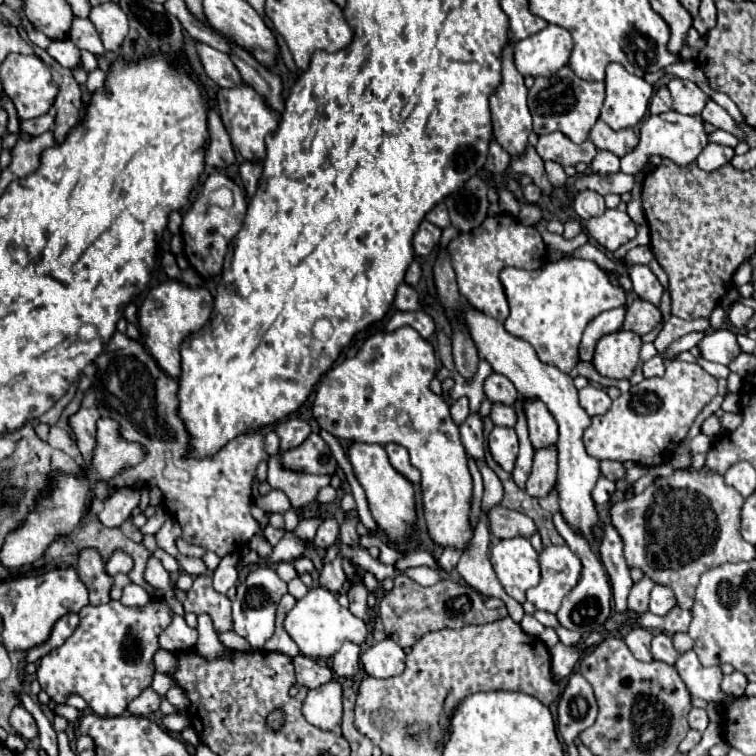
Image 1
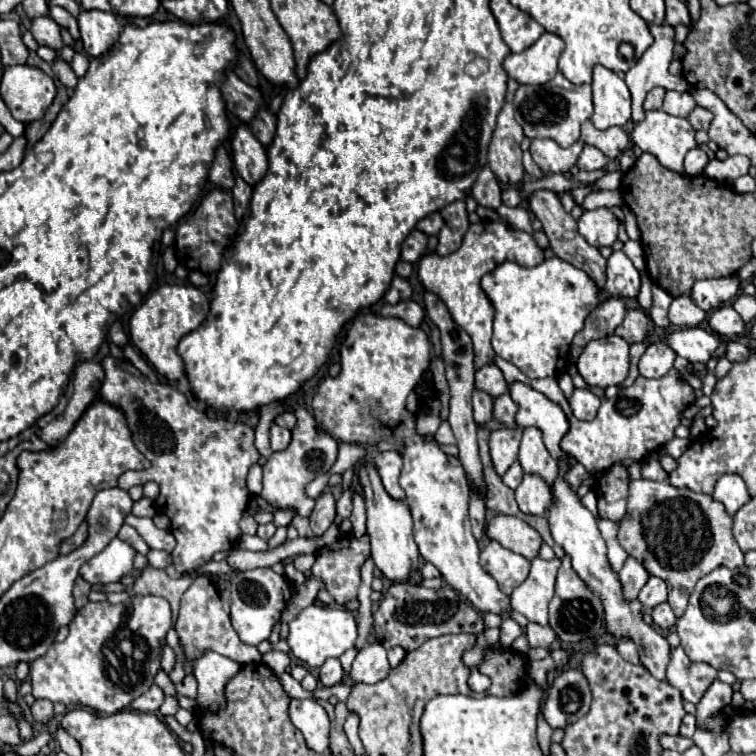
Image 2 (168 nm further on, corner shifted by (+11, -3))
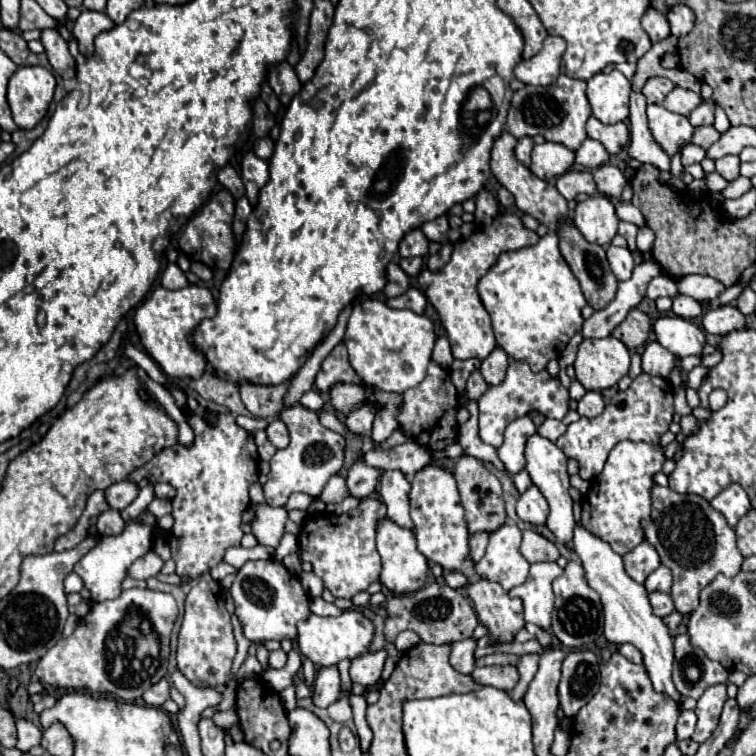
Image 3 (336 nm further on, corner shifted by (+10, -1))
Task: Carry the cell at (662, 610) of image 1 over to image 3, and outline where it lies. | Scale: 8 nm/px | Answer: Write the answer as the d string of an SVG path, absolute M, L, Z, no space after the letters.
M659 566L645 580L647 592L669 592L671 590L671 572L665 566Z

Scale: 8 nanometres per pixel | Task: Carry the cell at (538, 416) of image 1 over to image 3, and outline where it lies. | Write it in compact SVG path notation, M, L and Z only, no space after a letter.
M535 432L533 436L527 438L525 444L525 458L527 458L527 466L525 470L529 472L533 484L541 490L541 494L547 498L549 502L549 516L547 516L547 528L557 536L559 542L569 542L573 536L573 526L575 526L575 518L573 518L573 500L569 496L569 474L567 474L567 456L547 438L543 438L539 432Z

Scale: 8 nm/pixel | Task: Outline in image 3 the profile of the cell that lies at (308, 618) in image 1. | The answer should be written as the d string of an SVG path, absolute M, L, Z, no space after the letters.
M345 610L337 618L323 618L311 614L309 618L297 622L297 646L305 658L315 666L331 666L343 658L357 658L367 652L373 638L373 624L357 610Z

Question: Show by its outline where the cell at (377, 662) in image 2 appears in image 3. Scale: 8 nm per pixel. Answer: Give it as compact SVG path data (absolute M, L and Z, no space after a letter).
M377 650L377 652L365 652L351 662L351 682L357 684L375 684L381 678L383 664L387 660L387 650Z

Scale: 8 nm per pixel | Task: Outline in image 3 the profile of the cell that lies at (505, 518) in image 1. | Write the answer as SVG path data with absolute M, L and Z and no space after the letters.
M523 530L523 542L521 542L521 554L533 564L533 562L549 562L559 558L559 550L553 542L549 542L545 536L537 534L535 530Z

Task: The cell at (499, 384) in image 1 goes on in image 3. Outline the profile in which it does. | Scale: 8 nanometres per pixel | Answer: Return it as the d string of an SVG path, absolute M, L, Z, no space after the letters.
M495 348L483 362L481 362L481 376L485 378L487 384L491 386L497 386L503 382L505 378L505 372L507 372L507 366L509 366L509 358L507 354L501 350L501 348Z

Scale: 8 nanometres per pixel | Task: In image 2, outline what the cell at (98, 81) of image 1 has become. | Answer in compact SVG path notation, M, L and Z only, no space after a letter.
M76 52L74 58L72 58L72 64L70 64L70 66L72 66L72 70L76 72L76 76L82 78L82 76L86 74L86 70L88 70L88 56Z

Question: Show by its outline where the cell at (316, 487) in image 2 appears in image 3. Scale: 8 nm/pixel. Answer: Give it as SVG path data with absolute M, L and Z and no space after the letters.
M291 494L289 502L285 504L285 508L287 510L295 510L295 508L297 510L307 510L311 502L313 502L313 498L309 494Z

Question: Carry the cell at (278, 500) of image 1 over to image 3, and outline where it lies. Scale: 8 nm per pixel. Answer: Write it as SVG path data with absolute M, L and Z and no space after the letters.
M365 498L359 502L357 508L353 508L347 514L335 516L335 524L331 514L319 514L319 516L309 516L305 520L305 526L299 534L299 552L301 560L309 560L313 564L313 572L323 580L325 588L335 596L335 598L353 598L357 592L367 590L371 582L379 580L381 574L381 558L375 548L375 522L385 516L385 506L375 500L375 498Z

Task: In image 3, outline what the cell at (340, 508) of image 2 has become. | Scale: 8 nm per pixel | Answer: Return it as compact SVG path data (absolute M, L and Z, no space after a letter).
M359 458L359 460L351 466L349 476L347 476L349 496L359 498L359 500L369 498L369 496L375 492L375 488L377 488L379 476L381 476L381 470L367 466L367 464Z

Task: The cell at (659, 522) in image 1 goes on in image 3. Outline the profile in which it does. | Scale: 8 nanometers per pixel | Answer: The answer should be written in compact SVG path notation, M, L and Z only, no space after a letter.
M653 486L651 488L653 510L649 520L641 522L645 540L657 550L661 564L673 572L671 598L675 610L683 616L697 608L699 592L721 572L725 576L735 576L741 570L743 556L737 548L735 530L727 524L725 516L717 512L705 498L697 494L679 494L671 488Z

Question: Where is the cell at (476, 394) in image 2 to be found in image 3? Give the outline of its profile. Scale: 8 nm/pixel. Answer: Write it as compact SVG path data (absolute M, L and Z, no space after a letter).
M475 370L471 376L469 376L469 380L467 380L467 398L469 400L479 400L485 392L487 392L487 384L485 384L485 380L481 378L481 372L479 370Z

